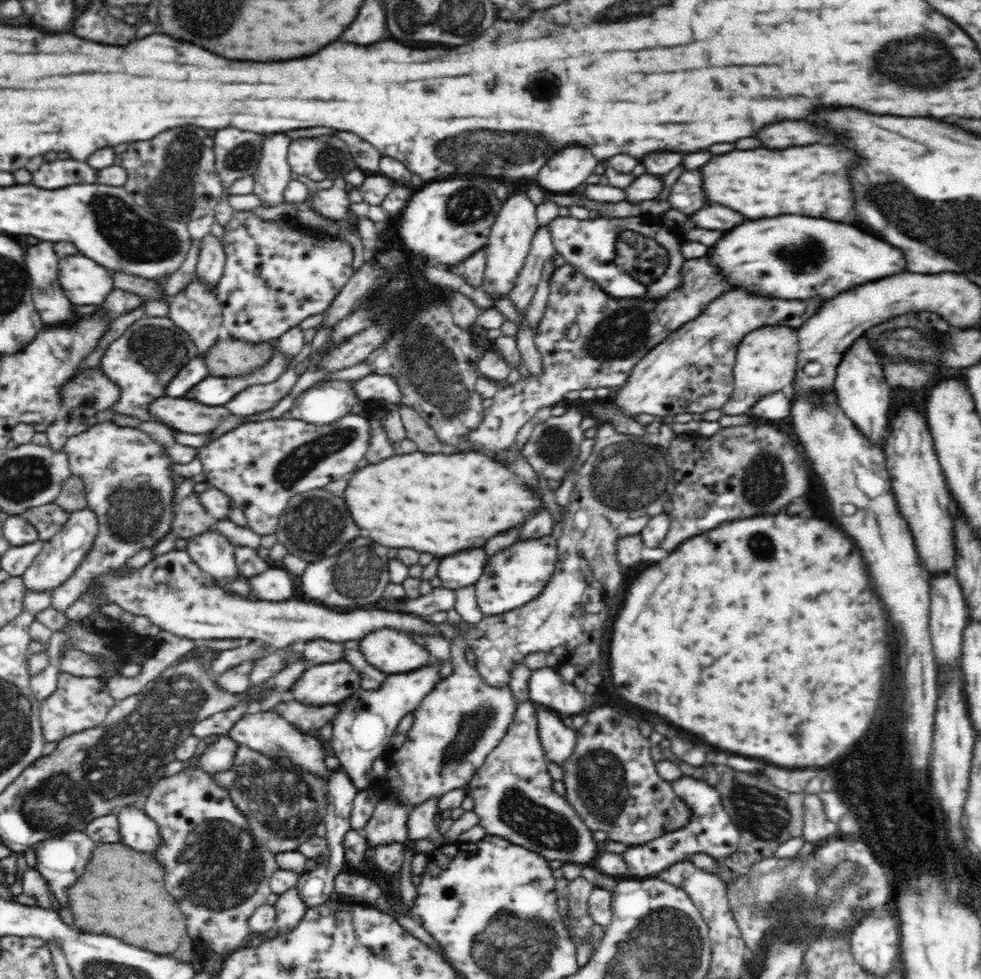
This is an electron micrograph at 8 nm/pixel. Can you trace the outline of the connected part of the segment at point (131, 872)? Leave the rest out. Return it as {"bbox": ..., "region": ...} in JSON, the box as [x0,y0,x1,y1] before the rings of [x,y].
{"bbox":[68,842,188,952],"region":[[[122,842],[102,843],[92,852],[84,874],[68,888],[68,904],[80,930],[112,932],[112,936],[140,944],[140,948],[152,948],[152,952],[176,952],[180,940],[188,936],[180,904],[164,888],[162,866],[148,854],[122,846]]]}

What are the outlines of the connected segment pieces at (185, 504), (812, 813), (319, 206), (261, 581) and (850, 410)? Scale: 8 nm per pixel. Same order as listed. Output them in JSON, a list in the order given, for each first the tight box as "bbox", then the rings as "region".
[{"bbox":[173,492,215,540],"region":[[[195,492],[185,497],[175,507],[173,530],[180,539],[188,540],[209,531],[214,524],[215,518],[206,512],[200,497]]]},{"bbox":[802,794,839,842],"region":[[[815,794],[804,796],[804,827],[802,835],[808,842],[827,840],[839,831],[838,824],[828,819],[822,799]]]},{"bbox":[312,178,359,226],"region":[[[336,178],[333,186],[312,194],[313,207],[318,214],[331,220],[346,220],[350,225],[357,226],[359,218],[349,212],[351,202],[345,191],[347,184],[343,178]]]},{"bbox":[248,564,294,602],"region":[[[272,564],[262,575],[248,579],[256,598],[271,602],[294,599],[294,580],[280,565]]]},{"bbox":[833,334,892,447],"region":[[[865,334],[858,337],[853,346],[845,350],[840,364],[836,366],[836,378],[833,382],[839,407],[843,408],[846,416],[864,436],[882,447],[885,433],[888,432],[892,389],[888,386],[880,355],[873,348],[870,339],[866,339]]]}]

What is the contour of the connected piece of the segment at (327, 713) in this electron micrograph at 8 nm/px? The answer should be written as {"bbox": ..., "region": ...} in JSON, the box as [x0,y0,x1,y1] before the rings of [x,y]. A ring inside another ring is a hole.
{"bbox":[273,700,341,734],"region":[[[287,700],[273,706],[273,712],[285,718],[293,724],[301,733],[312,734],[313,730],[319,730],[332,721],[340,710],[341,702],[338,704],[304,704],[303,701]]]}

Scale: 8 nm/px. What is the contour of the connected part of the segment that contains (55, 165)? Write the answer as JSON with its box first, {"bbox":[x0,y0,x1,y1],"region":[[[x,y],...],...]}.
{"bbox":[31,159,97,190],"region":[[[56,159],[48,164],[42,163],[37,171],[31,173],[34,178],[31,183],[46,190],[64,188],[68,184],[94,184],[97,172],[89,164],[76,162],[76,159]]]}

